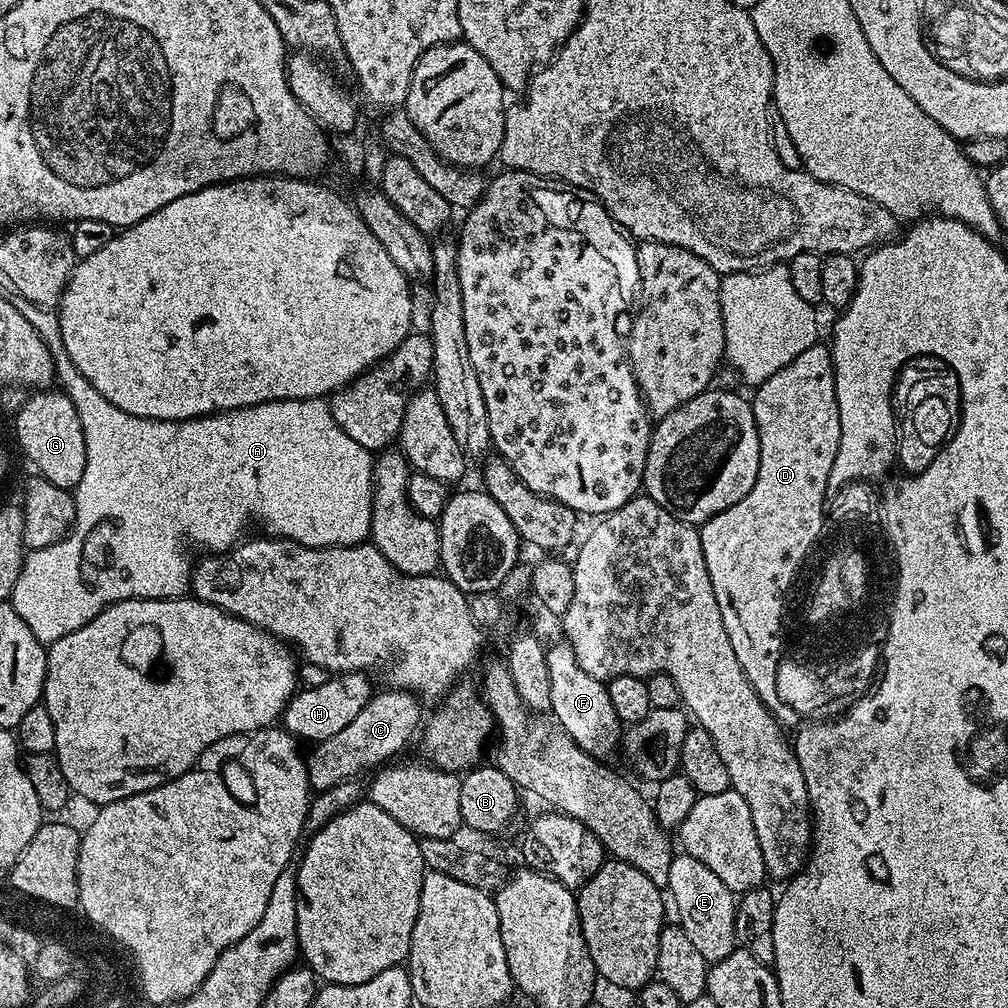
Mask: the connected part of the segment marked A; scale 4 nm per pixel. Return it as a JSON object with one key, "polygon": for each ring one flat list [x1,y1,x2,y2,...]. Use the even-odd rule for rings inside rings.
{"polygon":[[9,291,8,300,38,330,42,342,52,355,52,361,56,364,56,380,59,387,74,402,74,410,78,410,78,420,82,422,82,436,86,438,86,470,82,470,82,482,74,489,76,497,76,517,67,536,62,537,54,546,45,548,33,548,24,557,22,574,18,576,18,582,14,584,14,590,10,597,12,609,30,626,30,634,38,638,41,644,51,646,58,642,58,638,66,638,66,634,74,634,86,622,90,622,103,608,115,604,117,600,175,600,183,597,189,591,192,583,192,570,194,560,188,557,188,547,193,544,201,548,204,554,224,554,233,546,241,543,245,535,244,527,251,520,257,520,264,524,265,533,281,540,293,540,307,548,345,548,351,544,363,544,369,539,372,531,372,466,373,453,367,448,354,442,338,422,334,422,329,401,324,398,314,400,275,400,274,402,262,402,245,408,235,408,229,412,211,412,208,416,196,416,193,420,151,420,150,418,138,418,134,414,126,414,126,410,118,410,114,402,106,402,94,385,83,376,78,366,70,360,62,344,62,330,60,329,60,317,51,308,39,308,30,298,24,298,22,294]]}

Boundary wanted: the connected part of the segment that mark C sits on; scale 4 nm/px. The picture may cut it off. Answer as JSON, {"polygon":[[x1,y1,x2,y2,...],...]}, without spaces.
{"polygon":[[389,687,388,692,380,692,369,695,366,706,362,706,353,720,343,729,334,734,334,738,323,741,312,753,307,753,306,763,308,765,308,786,313,793,319,794,338,786,343,780,351,780,359,777,359,772,364,772,367,768,375,769,383,765,390,756,396,755,408,742,412,735,417,735,422,724,420,716,420,704,416,693,405,692,403,688]]}

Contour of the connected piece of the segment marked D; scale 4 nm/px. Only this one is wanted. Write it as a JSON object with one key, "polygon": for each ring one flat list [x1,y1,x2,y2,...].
{"polygon":[[823,342,811,344,798,354,798,358,794,358,794,362,782,366,778,374,766,378,755,392,756,397,751,397,750,403,760,443,758,478,742,502,722,510,722,514,699,525,699,529,706,570,710,570,710,586,714,586,714,598,718,598,722,626,726,626,730,646,734,646,734,658,738,658,738,666,742,666,750,686,756,686,761,702,776,710,781,707,775,689,779,595,809,542,826,527,824,495,828,492,828,479,832,480,834,476,834,458,838,458,838,442,842,438,831,347]]}

